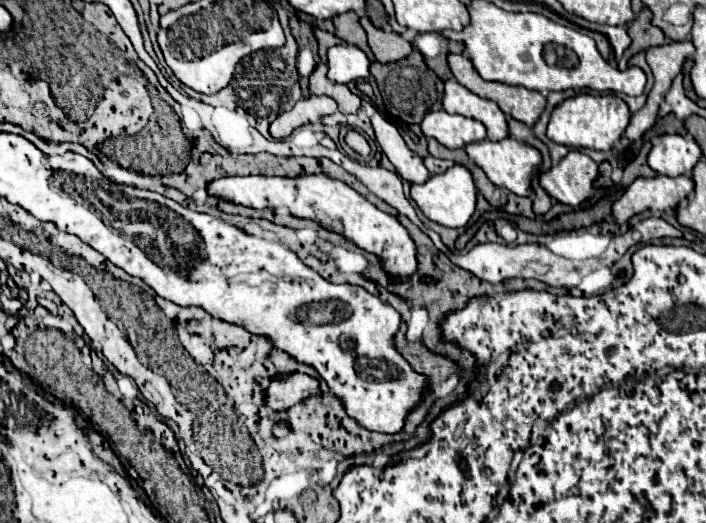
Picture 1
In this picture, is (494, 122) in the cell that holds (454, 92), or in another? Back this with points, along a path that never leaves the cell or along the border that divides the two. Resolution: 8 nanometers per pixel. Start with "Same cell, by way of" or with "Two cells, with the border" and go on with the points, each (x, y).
Same cell, by way of (492, 121)

